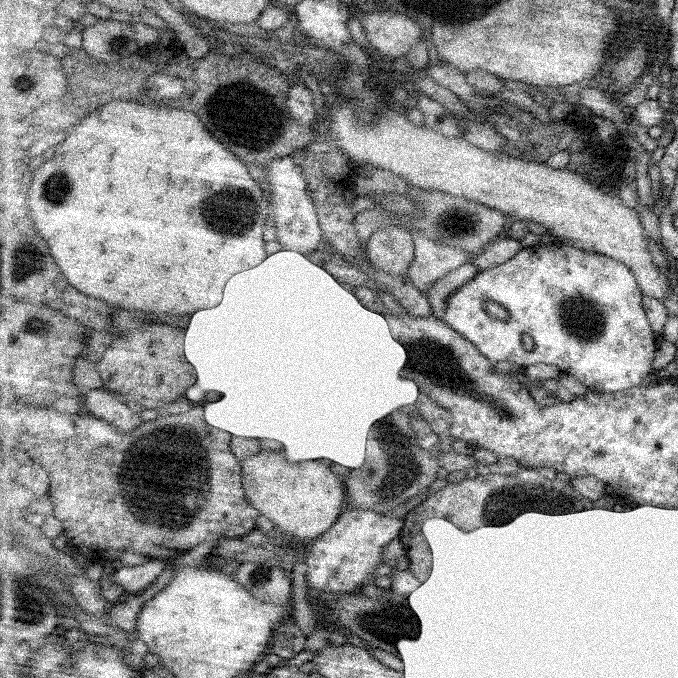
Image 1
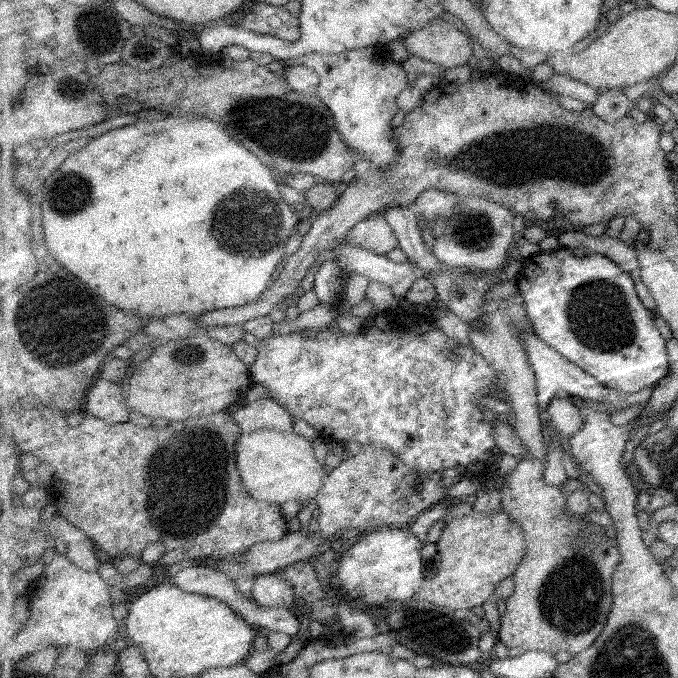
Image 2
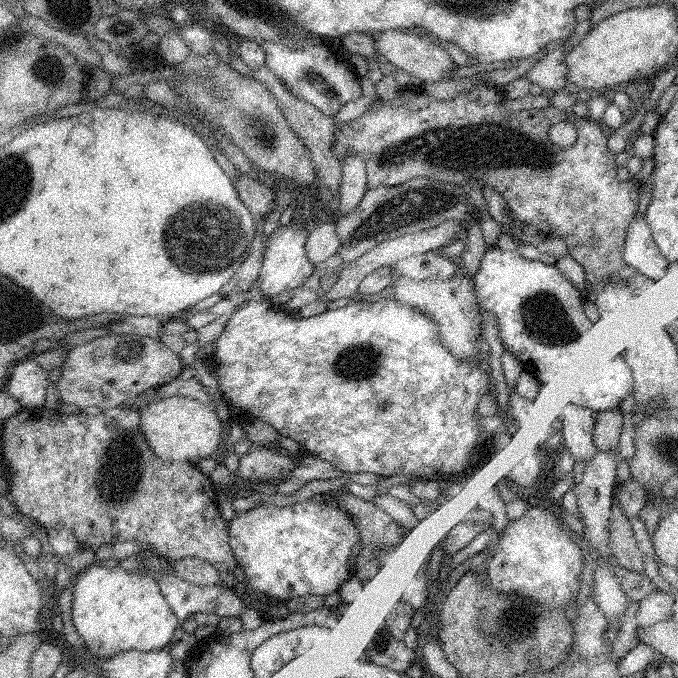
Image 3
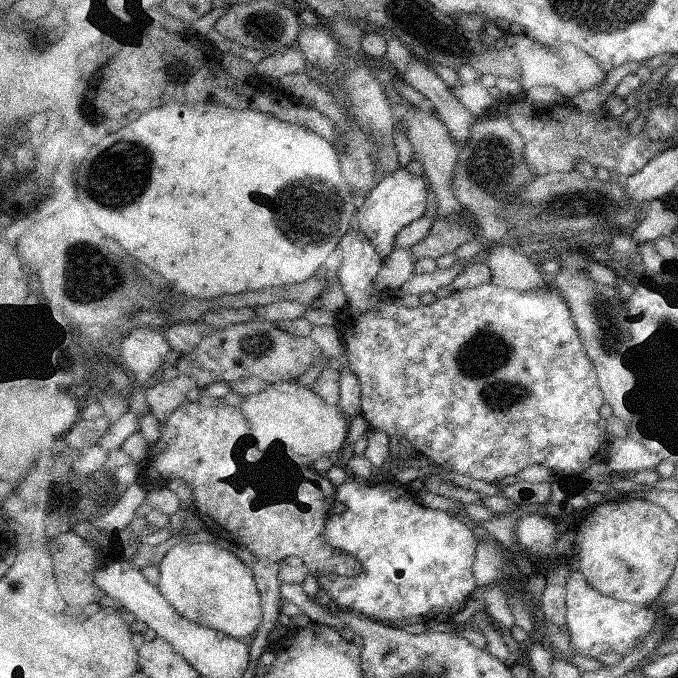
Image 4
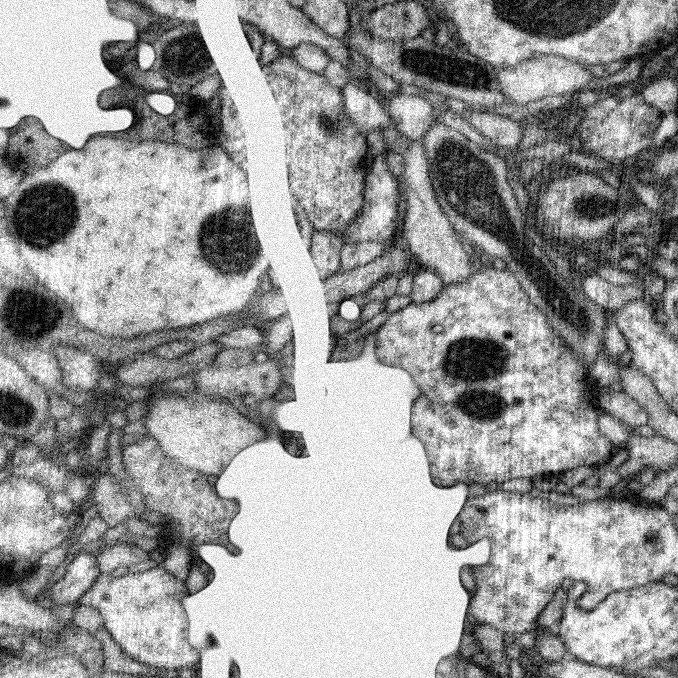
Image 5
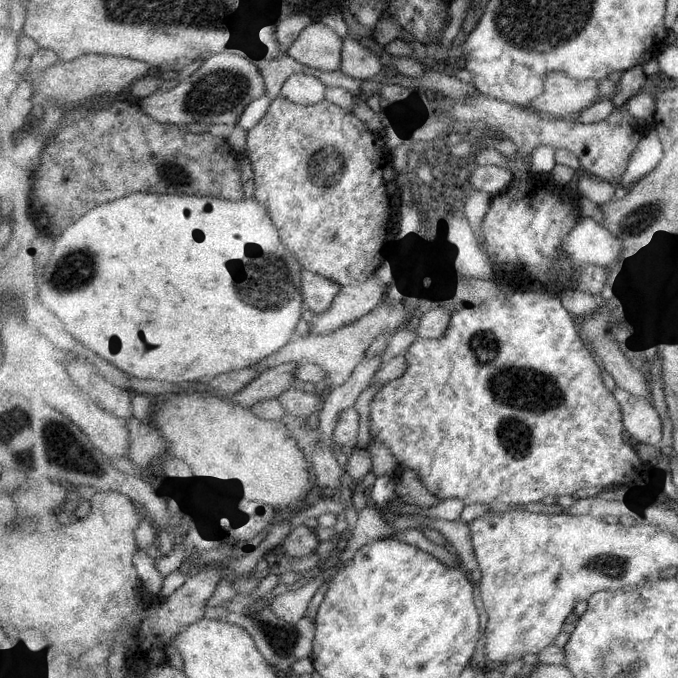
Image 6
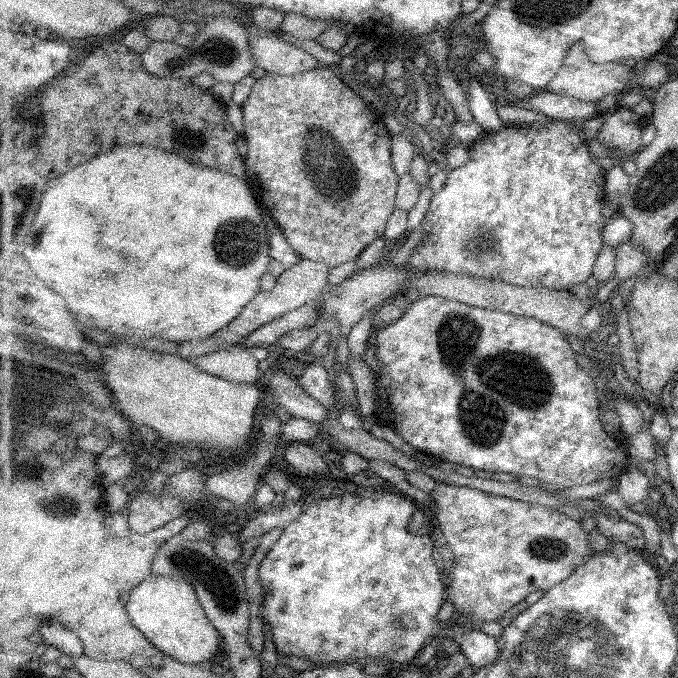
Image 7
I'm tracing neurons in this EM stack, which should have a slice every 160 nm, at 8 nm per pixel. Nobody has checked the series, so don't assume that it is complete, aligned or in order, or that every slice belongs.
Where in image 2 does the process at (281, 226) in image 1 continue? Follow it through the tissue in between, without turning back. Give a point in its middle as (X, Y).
(400, 277)

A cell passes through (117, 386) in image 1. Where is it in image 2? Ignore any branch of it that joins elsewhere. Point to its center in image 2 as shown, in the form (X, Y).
(195, 377)

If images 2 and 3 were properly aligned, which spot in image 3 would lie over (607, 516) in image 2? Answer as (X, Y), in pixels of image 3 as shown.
(550, 535)

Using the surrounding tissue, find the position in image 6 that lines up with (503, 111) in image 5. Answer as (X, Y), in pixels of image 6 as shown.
(498, 132)

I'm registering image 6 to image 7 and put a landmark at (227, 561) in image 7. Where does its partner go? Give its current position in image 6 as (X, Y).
(274, 609)

